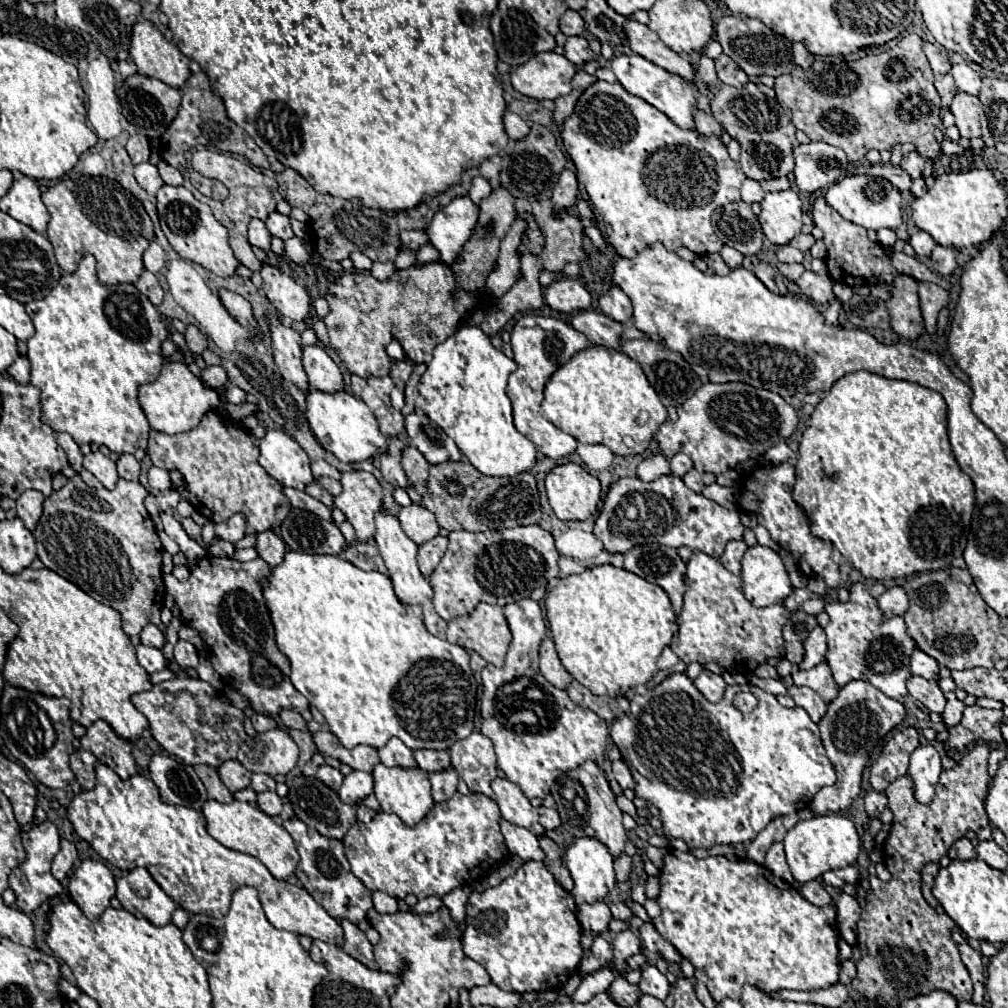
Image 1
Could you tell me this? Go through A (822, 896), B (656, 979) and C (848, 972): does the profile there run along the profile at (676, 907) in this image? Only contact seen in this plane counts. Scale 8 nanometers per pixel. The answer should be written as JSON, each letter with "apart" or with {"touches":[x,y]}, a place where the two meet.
{"A":{"touches":[811,901]},"B":"apart","C":{"touches":[839,970]}}

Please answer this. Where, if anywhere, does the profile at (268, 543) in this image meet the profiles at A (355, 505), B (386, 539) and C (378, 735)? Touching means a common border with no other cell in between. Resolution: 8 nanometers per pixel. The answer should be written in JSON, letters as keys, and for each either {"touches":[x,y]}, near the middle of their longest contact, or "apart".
{"A":"apart","B":"apart","C":{"touches":[281,562]}}

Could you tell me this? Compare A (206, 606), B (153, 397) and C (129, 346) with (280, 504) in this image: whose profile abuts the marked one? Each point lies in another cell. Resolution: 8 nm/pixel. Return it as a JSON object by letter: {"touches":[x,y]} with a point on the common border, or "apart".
{"A":"apart","B":{"touches":[188,429]},"C":{"touches":[148,440]}}

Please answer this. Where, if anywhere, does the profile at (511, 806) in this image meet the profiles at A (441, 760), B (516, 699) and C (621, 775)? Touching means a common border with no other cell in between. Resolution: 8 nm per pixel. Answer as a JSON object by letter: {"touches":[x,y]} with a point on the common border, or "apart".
{"A":"apart","B":{"touches":[519,788]},"C":"apart"}

